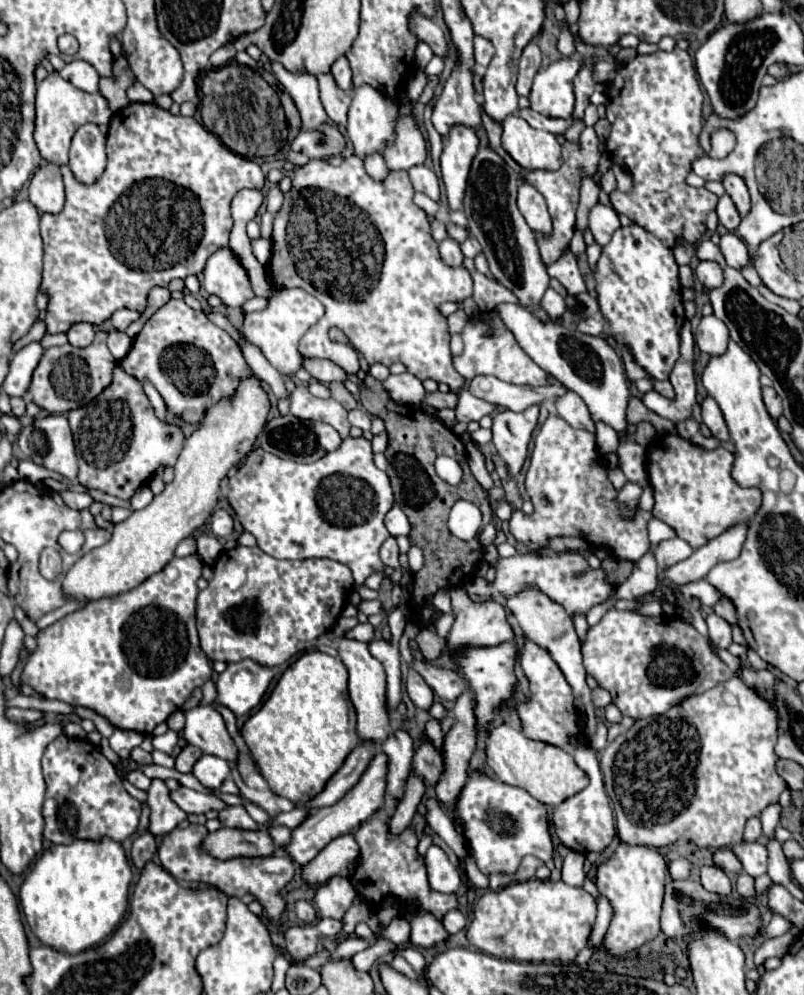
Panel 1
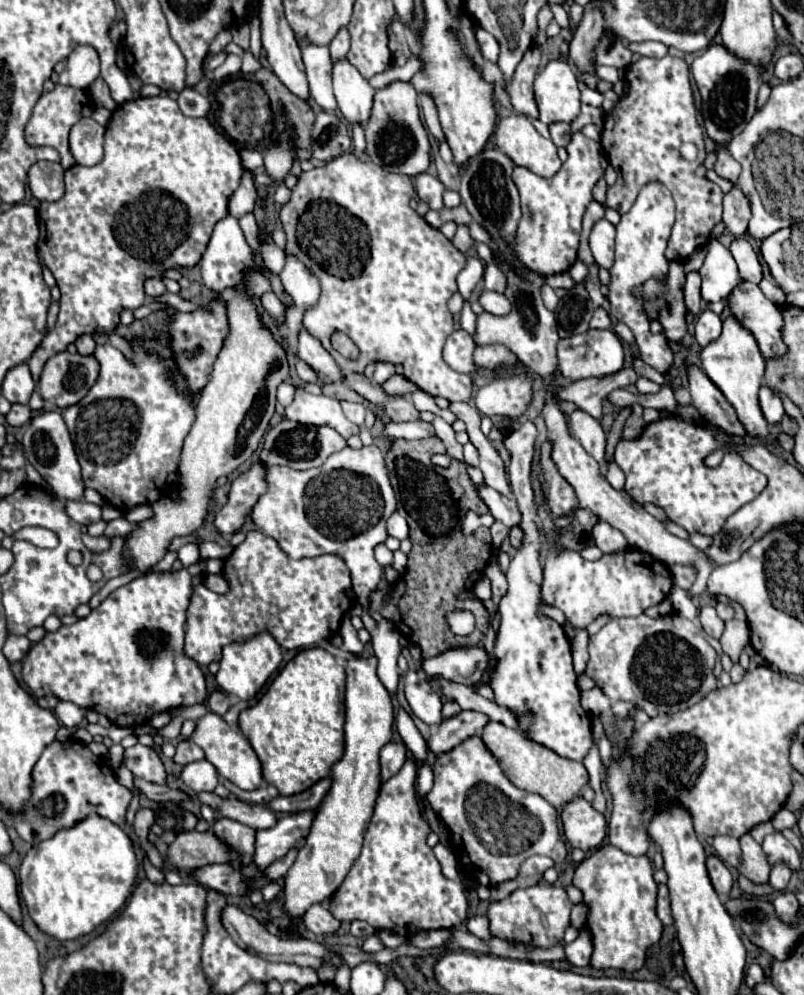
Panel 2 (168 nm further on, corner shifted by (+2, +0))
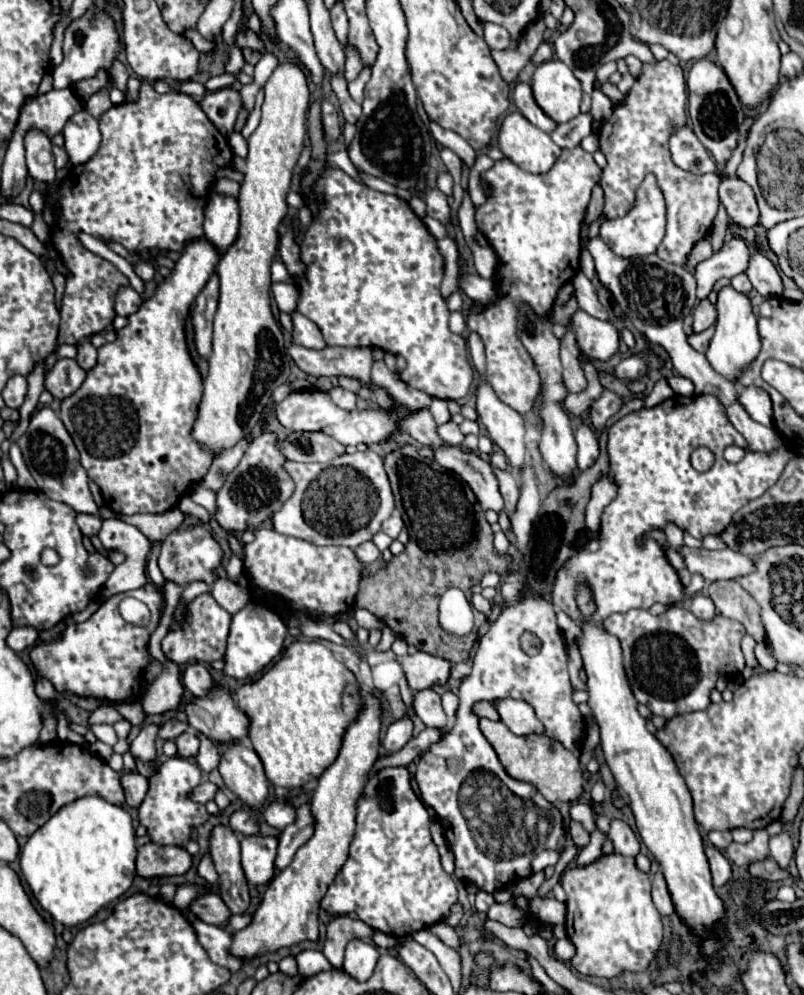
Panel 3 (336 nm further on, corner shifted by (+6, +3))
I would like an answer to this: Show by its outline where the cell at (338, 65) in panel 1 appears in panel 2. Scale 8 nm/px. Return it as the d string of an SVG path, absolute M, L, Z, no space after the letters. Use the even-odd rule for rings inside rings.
M347 27L339 29L335 39L329 43L329 49L331 49L331 57L333 59L341 59L341 57L347 55L347 51L350 49L350 34L347 31Z

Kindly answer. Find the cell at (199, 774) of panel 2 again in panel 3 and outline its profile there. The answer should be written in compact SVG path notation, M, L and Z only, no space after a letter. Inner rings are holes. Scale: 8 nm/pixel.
M181 756L169 758L155 776L149 778L149 790L139 806L139 822L147 828L147 834L155 844L161 846L183 846L183 842L189 838L191 828L203 824L209 814L205 808L201 808L197 802L189 800L187 794L199 786L203 780L201 768L195 762L189 762Z

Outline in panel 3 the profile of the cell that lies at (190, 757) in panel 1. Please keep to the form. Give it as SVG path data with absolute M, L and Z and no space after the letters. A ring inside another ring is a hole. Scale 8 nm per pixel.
M191 730L183 732L181 736L177 736L175 744L177 744L177 754L181 758L191 758L191 756L199 754L199 740Z

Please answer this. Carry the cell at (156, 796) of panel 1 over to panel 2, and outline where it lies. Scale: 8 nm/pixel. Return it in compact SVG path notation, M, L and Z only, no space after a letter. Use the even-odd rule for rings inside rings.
M137 743L135 747L125 749L123 761L135 777L141 777L145 781L153 781L153 783L159 783L159 785L166 784L165 767L161 763L159 753L153 747L145 747L145 745Z

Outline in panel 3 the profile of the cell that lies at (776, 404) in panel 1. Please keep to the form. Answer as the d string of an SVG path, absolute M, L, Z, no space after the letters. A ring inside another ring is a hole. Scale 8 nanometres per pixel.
M747 386L745 390L739 392L739 402L745 406L745 410L755 422L769 428L773 426L773 404L769 400L769 394L763 388Z

